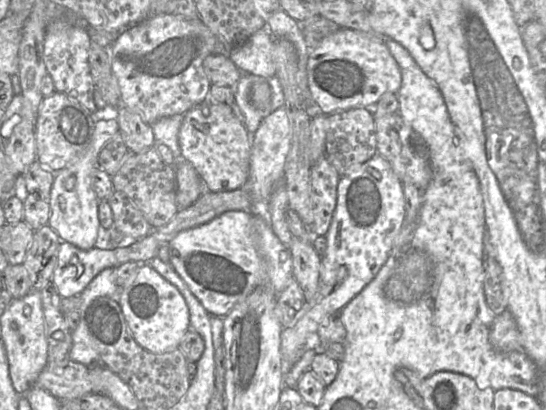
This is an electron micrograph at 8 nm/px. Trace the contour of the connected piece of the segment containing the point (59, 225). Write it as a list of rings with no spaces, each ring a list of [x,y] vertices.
[[[116,119],[96,121],[92,139],[84,151],[69,165],[60,170],[51,171],[54,175],[54,182],[49,200],[51,215],[48,226],[58,234],[62,241],[67,241],[82,250],[94,248],[98,240],[101,227],[98,218],[99,198],[92,187],[92,173],[98,168],[100,150],[117,132],[119,132],[119,126]]]

